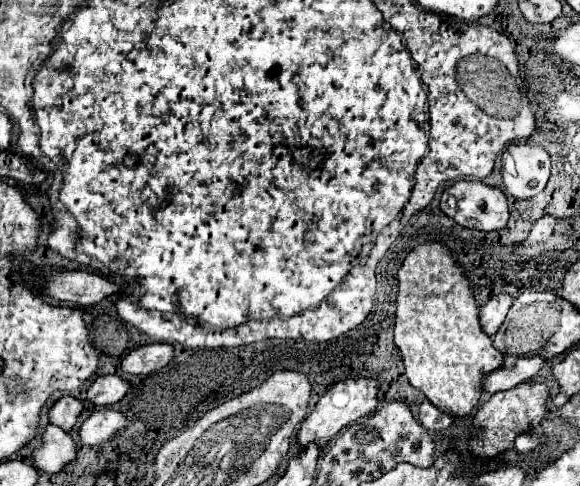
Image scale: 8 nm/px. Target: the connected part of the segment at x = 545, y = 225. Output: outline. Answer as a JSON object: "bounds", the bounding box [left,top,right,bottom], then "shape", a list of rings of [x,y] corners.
{"bounds":[530,216,556,240],"shape":[[[546,216],[546,218],[540,218],[534,226],[532,226],[532,232],[530,232],[530,240],[546,240],[552,232],[554,232],[554,226],[556,226],[556,218],[552,216]]]}

